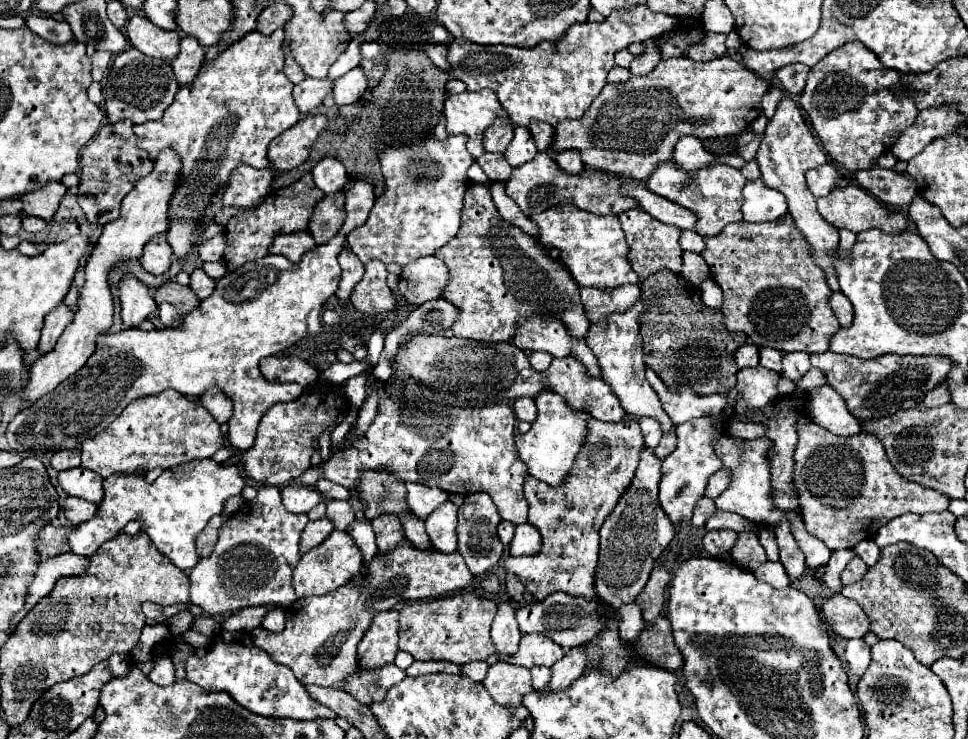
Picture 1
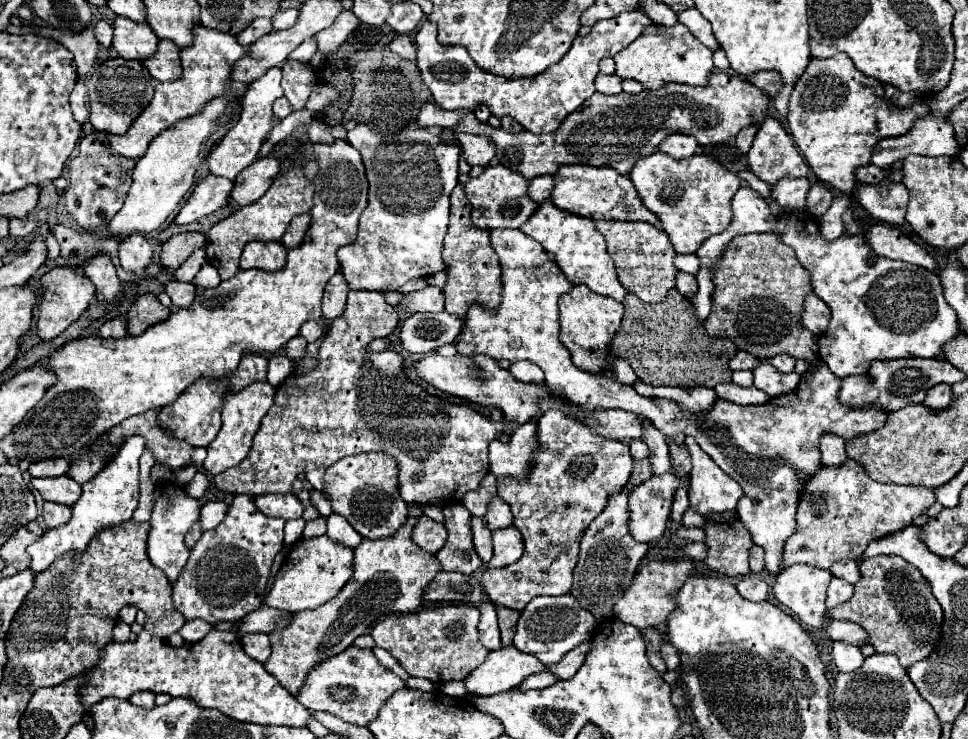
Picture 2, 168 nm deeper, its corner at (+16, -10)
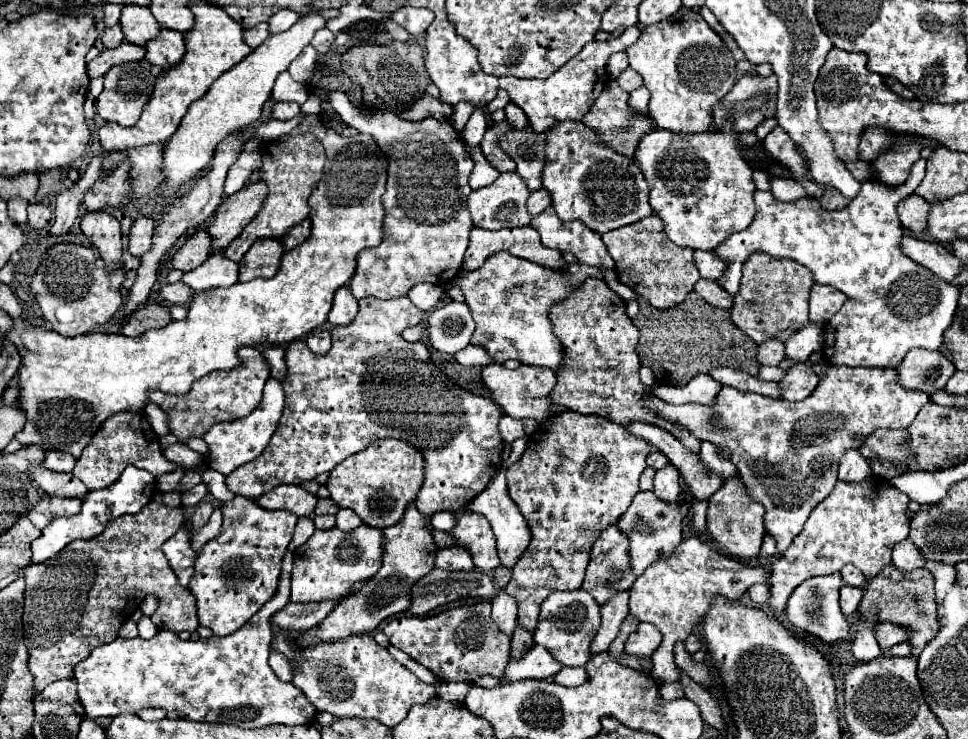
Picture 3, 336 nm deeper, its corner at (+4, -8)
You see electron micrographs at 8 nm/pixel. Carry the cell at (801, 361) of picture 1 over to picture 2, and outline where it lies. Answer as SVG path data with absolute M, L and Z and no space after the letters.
M776 355L776 357L772 357L772 365L776 367L776 371L780 371L780 373L792 373L794 371L794 361L796 359L792 359L790 355Z

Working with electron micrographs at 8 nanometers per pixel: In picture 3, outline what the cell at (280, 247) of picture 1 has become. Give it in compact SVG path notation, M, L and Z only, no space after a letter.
M260 239L240 261L238 281L246 283L256 277L272 277L276 275L276 267L280 267L280 257L284 255L284 247L278 239Z

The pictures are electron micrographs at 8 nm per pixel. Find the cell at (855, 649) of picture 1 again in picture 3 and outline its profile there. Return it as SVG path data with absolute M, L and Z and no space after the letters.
M872 617L868 621L860 619L858 629L856 629L856 637L852 641L852 653L862 663L868 663L868 661L880 657L880 653L882 653L878 641L876 641L876 635L874 635L876 625L878 625L878 621L874 621L874 619L876 617Z

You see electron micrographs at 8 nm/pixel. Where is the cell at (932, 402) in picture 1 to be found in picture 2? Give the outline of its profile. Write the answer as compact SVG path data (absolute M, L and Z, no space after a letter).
M940 383L940 385L934 385L934 387L926 393L924 405L930 407L930 409L944 409L944 407L948 407L950 399L952 399L952 385Z

